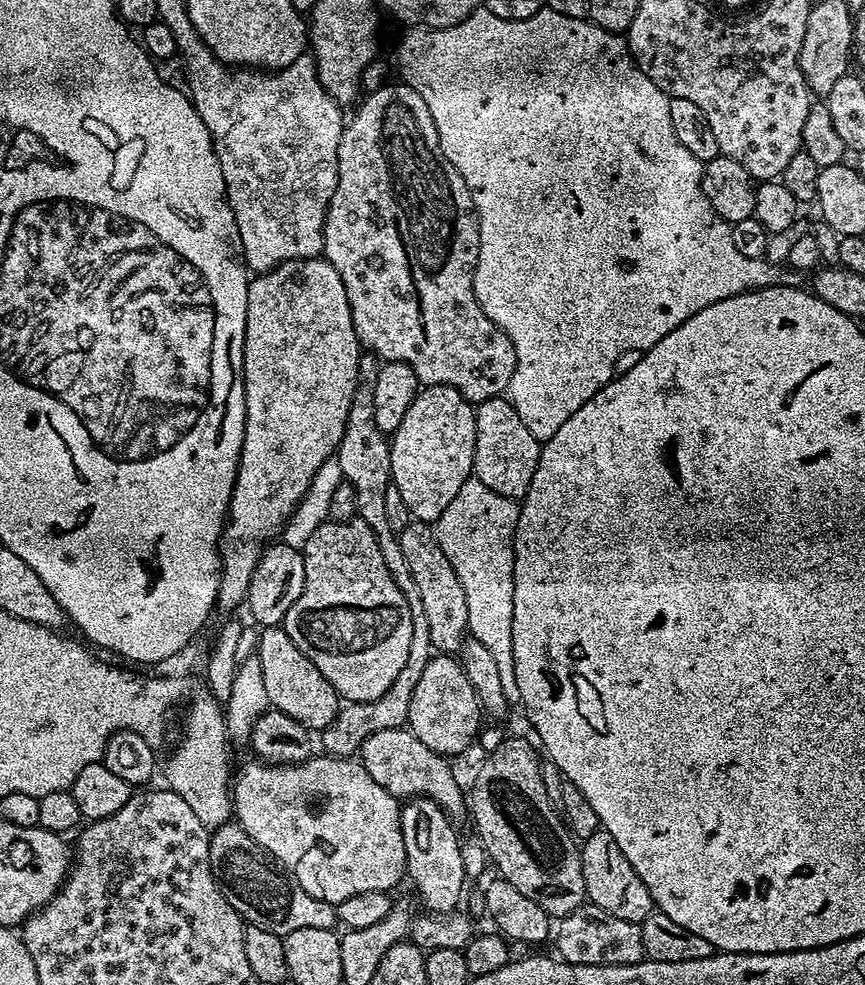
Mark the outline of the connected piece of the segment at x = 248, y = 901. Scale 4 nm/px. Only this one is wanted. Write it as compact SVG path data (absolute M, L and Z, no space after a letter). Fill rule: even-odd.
M229 822L209 835L210 870L216 884L222 890L226 902L243 918L245 924L262 926L274 934L286 937L294 930L335 929L336 905L319 900L302 890L295 880L289 878L278 867L275 860L246 834L239 823Z

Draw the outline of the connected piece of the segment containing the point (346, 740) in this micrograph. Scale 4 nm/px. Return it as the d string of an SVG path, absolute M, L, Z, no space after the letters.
M365 351L358 362L358 386L354 390L354 402L350 404L350 414L346 414L346 430L342 434L340 444L336 447L334 459L342 466L344 483L354 488L357 502L356 515L365 520L374 530L378 538L378 546L382 550L382 559L398 582L398 590L406 598L412 615L412 637L410 638L410 658L406 658L406 666L402 666L398 678L394 678L394 686L382 694L382 698L374 698L374 702L348 702L340 709L340 713L320 733L320 744L329 756L352 758L360 751L360 747L378 730L387 728L403 728L408 723L410 710L410 694L414 694L414 686L418 686L418 678L422 670L426 670L426 662L432 659L434 649L430 642L430 625L426 622L426 614L422 611L422 597L418 595L418 586L414 586L414 578L410 574L410 566L406 566L406 557L402 554L397 533L393 532L390 522L386 520L386 490L392 487L392 471L390 470L389 437L378 430L378 422L374 422L374 386L378 383L378 370L382 361L375 352Z

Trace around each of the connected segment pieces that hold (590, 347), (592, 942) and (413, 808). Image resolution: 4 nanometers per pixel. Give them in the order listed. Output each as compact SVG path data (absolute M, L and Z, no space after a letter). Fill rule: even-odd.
M481 6L475 12L470 13L465 20L449 28L412 26L407 31L408 33L400 40L400 49L396 52L396 64L400 67L399 79L418 94L422 94L422 102L426 102L426 107L430 109L430 118L434 118L434 130L438 130L438 142L442 146L442 154L450 162L450 166L454 166L454 170L458 170L458 174L462 174L462 182L466 182L472 195L472 201L476 207L476 217L480 223L480 249L474 270L474 294L478 298L478 306L482 306L486 318L490 318L490 322L497 324L508 335L514 346L514 354L516 355L514 378L510 378L510 386L506 396L512 401L514 410L518 410L518 418L522 418L522 422L526 422L526 426L530 429L530 434L534 434L534 438L538 438L541 442L554 438L554 434L558 434L558 429L564 425L566 418L570 418L570 414L582 410L582 406L586 406L586 402L590 398L594 398L594 394L598 394L598 390L602 390L602 386L610 383L613 376L616 375L614 362L618 362L618 354L626 354L626 350L647 352L649 348L662 342L662 338L666 338L666 334L670 334L670 330L678 330L678 326L682 326L682 322L686 322L686 318L694 318L694 314L698 314L698 310L706 310L706 306L714 306L714 302L722 302L722 298L734 298L743 292L756 292L760 288L774 288L780 285L786 288L805 287L806 276L803 271L772 264L764 256L746 258L746 254L742 254L734 247L732 225L718 214L718 210L714 210L714 206L710 206L710 198L706 198L706 194L702 194L704 164L698 158L694 158L694 154L690 154L690 150L686 150L686 146L682 146L682 142L678 142L678 134L674 134L674 126L670 122L669 96L658 86L654 86L654 82L650 82L650 78L646 78L646 74L642 74L642 70L632 58L627 39L621 33L611 32L602 26L591 24L588 20L570 18L547 6L541 8L538 14L525 20L498 18L498 14L494 14L487 6Z
M587 902L570 914L559 917L554 928L555 940L555 955L566 964L630 966L645 959L640 925L626 922L623 918L614 918L614 914L606 914L606 910Z
M425 796L409 799L400 809L400 825L402 826L402 842L406 850L407 879L416 883L416 892L425 904L427 911L432 914L454 912L461 907L460 899L464 896L464 879L468 876L468 868L464 865L464 852L460 849L460 836L456 833L453 821L438 805Z

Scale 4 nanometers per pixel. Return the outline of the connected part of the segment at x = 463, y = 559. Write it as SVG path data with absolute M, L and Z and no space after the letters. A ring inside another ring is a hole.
M470 478L462 482L462 490L454 494L434 527L438 546L450 558L450 566L454 566L454 574L458 574L466 594L469 633L486 646L499 671L502 694L506 694L508 703L506 720L512 723L511 735L528 738L533 735L532 724L522 694L518 694L518 678L514 678L514 538L519 517L517 501L494 494L490 486Z

